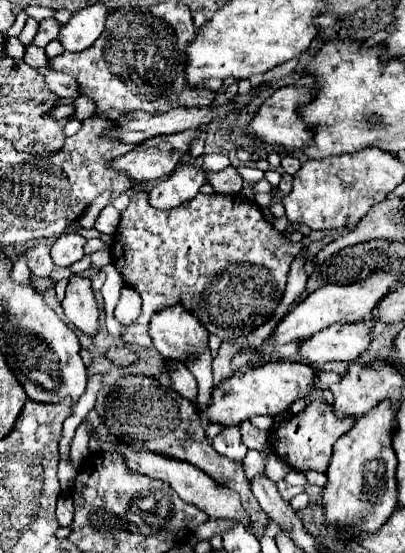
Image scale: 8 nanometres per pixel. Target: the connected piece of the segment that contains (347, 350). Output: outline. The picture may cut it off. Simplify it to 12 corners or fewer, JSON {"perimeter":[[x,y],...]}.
{"perimeter":[[370,320],[332,324],[300,342],[312,364],[352,362],[368,348]]}

